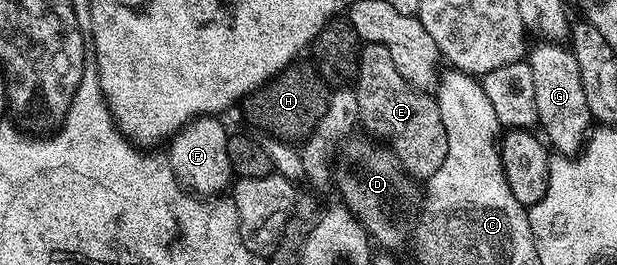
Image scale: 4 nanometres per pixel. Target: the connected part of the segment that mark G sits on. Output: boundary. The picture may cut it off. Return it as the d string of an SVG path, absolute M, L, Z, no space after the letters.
M538 41L535 44L529 48L528 62L536 89L537 126L542 127L545 142L555 152L573 157L582 150L592 130L588 101L584 97L584 81L580 81L580 65L576 65L576 57L569 46L561 42Z

